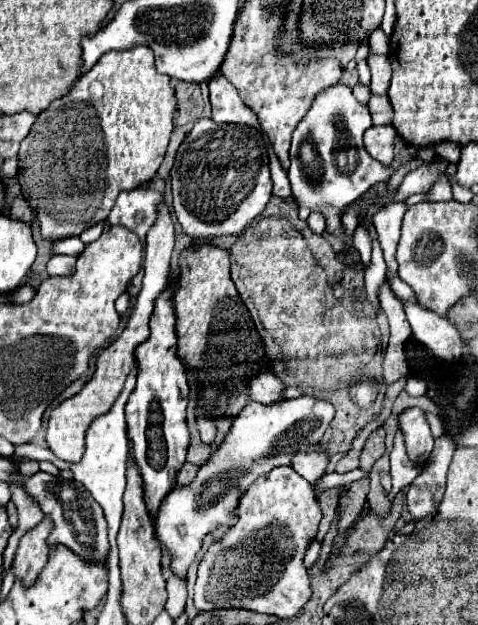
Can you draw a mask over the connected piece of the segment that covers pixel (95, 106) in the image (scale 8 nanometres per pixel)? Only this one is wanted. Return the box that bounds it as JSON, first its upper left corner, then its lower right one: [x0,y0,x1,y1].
[16,45,176,243]

